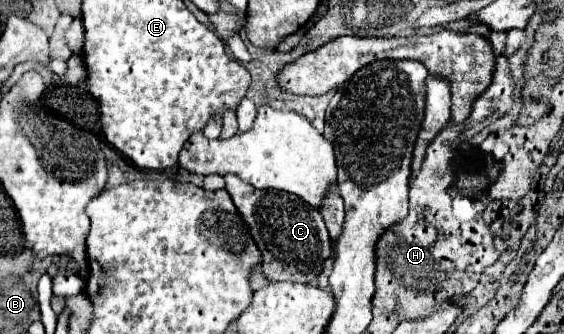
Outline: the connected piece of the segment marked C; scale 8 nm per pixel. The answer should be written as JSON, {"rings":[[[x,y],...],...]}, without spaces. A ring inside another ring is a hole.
{"rings":[[[234,173],[224,175],[224,179],[226,191],[230,193],[236,209],[244,217],[258,249],[264,255],[262,273],[272,281],[308,283],[316,279],[322,263],[332,255],[330,235],[320,211],[286,191],[258,191]]]}

